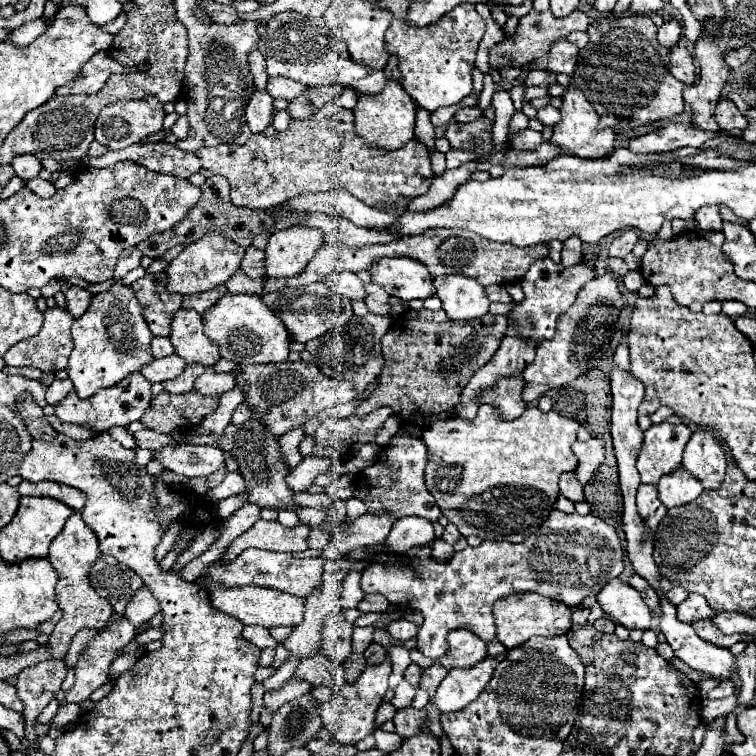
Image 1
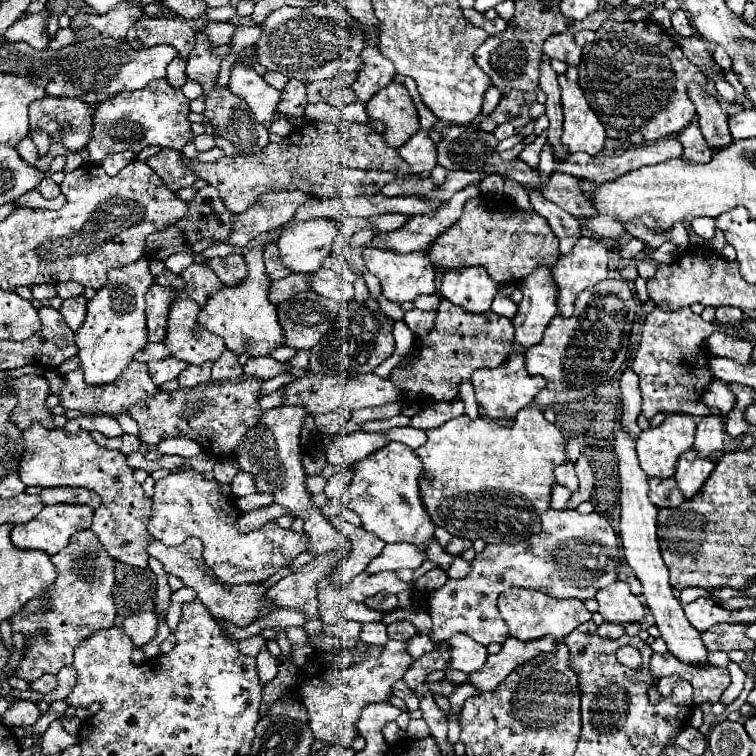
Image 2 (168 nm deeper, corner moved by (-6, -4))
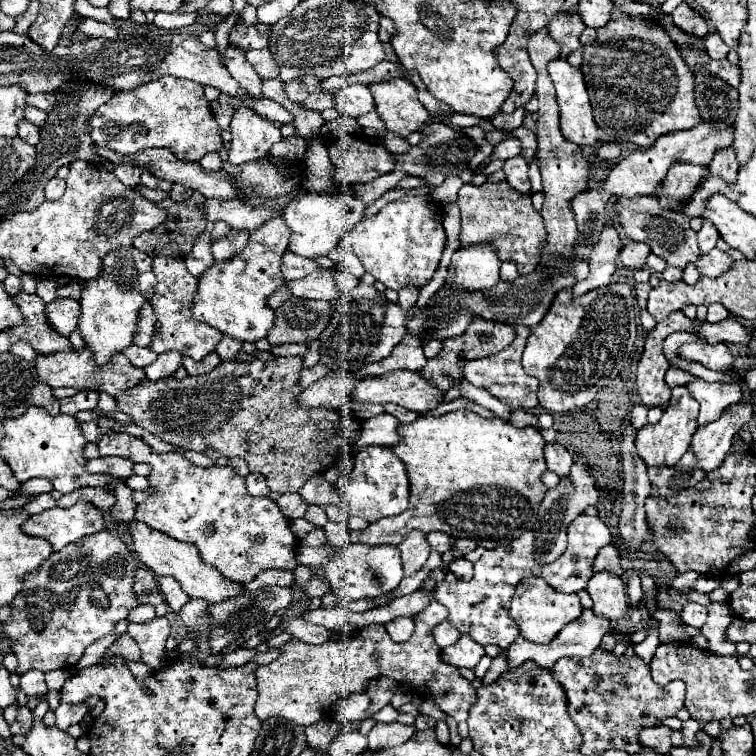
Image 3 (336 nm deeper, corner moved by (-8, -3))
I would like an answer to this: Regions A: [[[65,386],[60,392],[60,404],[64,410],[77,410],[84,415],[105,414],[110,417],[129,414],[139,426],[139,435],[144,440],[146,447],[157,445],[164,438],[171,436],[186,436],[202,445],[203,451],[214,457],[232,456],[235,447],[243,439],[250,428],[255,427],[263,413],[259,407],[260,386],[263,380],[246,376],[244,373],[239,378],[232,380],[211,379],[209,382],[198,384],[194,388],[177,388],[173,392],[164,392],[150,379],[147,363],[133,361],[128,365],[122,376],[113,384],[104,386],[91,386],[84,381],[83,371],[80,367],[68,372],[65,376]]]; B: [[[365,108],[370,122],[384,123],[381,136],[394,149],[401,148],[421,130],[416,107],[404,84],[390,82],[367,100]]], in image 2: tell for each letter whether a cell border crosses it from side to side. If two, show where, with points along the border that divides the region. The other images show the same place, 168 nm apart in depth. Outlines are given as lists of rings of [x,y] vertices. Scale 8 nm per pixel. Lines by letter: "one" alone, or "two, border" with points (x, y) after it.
A: two, border (159, 389), (155, 394), (139, 401), (129, 413)
B: one

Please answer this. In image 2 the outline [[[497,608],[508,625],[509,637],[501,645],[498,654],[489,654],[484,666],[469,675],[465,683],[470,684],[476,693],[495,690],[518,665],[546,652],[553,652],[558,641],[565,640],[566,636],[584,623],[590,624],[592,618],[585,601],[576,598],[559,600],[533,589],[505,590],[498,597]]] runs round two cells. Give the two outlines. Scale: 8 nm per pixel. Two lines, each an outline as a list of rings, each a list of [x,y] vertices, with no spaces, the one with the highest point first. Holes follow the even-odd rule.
[[[533,589],[505,590],[498,597],[497,608],[508,625],[509,637],[521,642],[542,639],[544,636],[553,636],[555,640],[563,641],[576,628],[584,623],[590,624],[592,618],[585,601],[576,598],[559,600]]]
[[[544,636],[542,639],[530,642],[521,642],[513,637],[508,637],[501,645],[498,654],[489,654],[484,666],[477,672],[472,672],[466,684],[470,684],[476,693],[491,692],[506,679],[506,676],[515,670],[518,665],[534,659],[546,652],[553,652],[558,640],[553,636]]]

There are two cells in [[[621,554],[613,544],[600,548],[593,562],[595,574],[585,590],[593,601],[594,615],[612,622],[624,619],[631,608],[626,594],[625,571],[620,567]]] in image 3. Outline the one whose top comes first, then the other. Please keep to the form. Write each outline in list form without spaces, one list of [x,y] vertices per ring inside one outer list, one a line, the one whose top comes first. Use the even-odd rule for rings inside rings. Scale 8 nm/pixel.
[[[613,544],[599,549],[599,555],[595,557],[593,568],[595,572],[610,572],[613,575],[624,577],[625,571],[620,567],[620,549]]]
[[[606,571],[595,572],[585,590],[593,601],[594,615],[612,622],[624,619],[631,608],[626,589],[624,577]]]

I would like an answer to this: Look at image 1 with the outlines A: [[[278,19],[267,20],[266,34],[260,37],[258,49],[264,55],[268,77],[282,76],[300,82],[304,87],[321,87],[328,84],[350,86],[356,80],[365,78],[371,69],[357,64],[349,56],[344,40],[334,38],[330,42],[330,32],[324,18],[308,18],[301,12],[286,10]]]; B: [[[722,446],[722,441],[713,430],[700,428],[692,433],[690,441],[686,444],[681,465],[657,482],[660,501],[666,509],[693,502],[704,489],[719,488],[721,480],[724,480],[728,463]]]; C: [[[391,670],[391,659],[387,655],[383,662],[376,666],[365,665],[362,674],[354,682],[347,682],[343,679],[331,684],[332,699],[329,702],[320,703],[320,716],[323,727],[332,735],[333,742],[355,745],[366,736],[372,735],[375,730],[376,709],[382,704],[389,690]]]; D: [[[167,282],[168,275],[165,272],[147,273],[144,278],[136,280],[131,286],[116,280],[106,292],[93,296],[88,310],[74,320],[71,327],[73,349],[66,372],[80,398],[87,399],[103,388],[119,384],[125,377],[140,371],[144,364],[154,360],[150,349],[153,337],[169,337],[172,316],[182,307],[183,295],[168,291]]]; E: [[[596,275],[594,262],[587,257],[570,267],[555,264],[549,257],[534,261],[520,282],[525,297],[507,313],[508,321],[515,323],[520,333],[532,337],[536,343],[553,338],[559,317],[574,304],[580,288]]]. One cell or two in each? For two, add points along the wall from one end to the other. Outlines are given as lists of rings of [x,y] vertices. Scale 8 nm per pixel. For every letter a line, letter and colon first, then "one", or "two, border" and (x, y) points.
A: one
B: two, border (681, 464), (694, 476), (705, 488)
C: one
D: two, border (131, 286), (130, 289), (141, 308), (143, 319), (153, 336)
E: one

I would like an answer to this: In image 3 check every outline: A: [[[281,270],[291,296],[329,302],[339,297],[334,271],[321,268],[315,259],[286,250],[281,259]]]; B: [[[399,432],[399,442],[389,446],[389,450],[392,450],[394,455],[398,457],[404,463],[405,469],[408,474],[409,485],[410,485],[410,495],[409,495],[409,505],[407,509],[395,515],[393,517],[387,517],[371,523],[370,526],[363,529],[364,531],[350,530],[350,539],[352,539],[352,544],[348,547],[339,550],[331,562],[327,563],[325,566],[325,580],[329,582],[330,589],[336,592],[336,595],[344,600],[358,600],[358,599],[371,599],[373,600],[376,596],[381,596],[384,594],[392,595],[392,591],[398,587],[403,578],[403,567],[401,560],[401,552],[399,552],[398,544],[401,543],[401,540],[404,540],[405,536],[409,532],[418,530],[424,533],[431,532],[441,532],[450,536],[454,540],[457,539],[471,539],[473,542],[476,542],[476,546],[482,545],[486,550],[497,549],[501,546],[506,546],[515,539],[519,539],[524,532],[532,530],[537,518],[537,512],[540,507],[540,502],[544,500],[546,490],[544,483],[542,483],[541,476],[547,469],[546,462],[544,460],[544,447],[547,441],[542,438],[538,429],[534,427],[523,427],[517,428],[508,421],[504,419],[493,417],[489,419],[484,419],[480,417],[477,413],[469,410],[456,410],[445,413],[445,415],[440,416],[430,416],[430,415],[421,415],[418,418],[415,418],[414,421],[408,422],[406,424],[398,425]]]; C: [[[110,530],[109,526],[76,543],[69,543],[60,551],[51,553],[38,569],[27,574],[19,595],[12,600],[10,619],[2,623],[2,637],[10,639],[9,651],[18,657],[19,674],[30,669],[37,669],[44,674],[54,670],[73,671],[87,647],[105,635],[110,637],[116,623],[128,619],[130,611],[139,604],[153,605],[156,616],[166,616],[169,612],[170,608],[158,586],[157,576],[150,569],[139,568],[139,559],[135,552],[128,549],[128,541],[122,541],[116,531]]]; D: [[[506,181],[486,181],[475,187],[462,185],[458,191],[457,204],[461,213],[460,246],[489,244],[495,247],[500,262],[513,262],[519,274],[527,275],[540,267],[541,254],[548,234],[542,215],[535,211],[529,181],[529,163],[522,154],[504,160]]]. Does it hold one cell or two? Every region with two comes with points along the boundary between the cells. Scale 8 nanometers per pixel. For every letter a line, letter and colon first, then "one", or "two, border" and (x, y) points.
A: two, border (320, 268), (318, 267), (303, 277), (286, 280)
B: two, border (352, 544), (354, 542), (372, 545), (387, 543), (396, 546)
C: two, border (139, 568), (134, 572), (132, 580), (132, 590), (138, 604)
D: two, border (505, 181), (521, 194), (529, 196)

